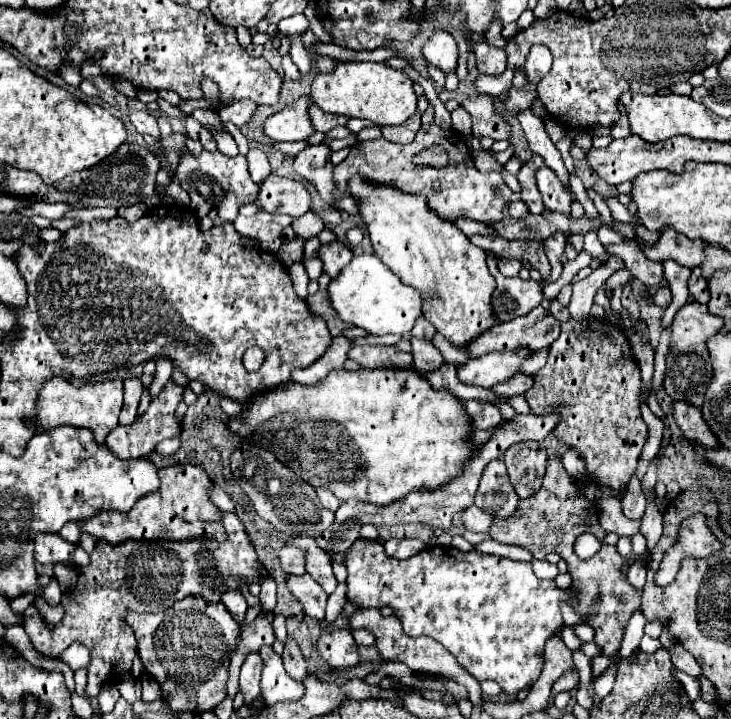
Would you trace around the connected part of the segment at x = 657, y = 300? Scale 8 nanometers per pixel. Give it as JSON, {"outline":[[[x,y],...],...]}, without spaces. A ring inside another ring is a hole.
{"outline":[[[659,287],[653,295],[653,303],[659,307],[667,307],[671,303],[671,289],[669,287]]]}

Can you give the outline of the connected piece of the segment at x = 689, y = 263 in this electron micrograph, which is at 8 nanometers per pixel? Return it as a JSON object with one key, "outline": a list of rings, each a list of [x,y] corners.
{"outline":[[[665,229],[659,243],[655,247],[647,247],[639,241],[641,249],[645,251],[647,257],[653,257],[655,261],[663,261],[663,259],[675,259],[677,263],[693,269],[697,267],[705,255],[703,255],[703,241],[693,241],[673,229]]]}

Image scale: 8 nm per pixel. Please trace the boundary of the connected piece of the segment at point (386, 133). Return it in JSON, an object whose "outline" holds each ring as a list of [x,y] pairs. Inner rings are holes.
{"outline":[[[415,111],[403,125],[397,127],[381,127],[383,137],[393,143],[411,143],[415,139],[415,133],[421,127],[421,113]]]}

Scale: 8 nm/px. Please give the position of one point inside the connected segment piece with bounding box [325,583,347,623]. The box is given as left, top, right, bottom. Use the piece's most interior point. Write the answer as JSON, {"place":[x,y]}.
{"place":[336,601]}

